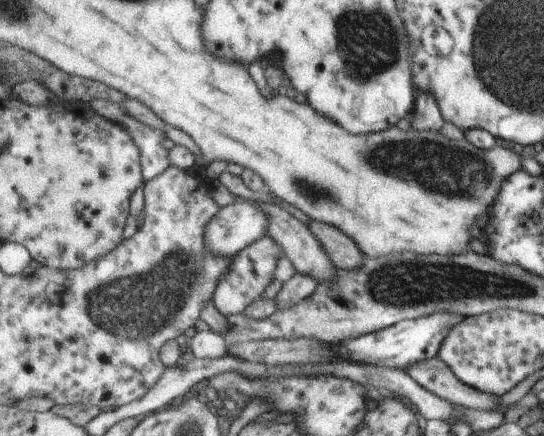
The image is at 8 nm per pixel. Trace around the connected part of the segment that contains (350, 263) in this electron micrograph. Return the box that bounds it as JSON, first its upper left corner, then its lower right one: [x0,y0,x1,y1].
[307,219,363,270]

